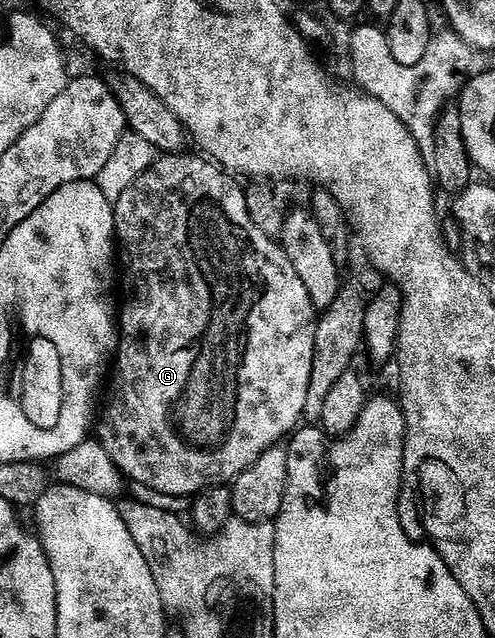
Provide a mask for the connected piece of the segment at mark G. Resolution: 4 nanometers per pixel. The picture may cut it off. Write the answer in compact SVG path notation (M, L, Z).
M166 154L158 158L146 173L141 174L124 191L120 200L113 203L120 264L126 267L126 305L120 308L120 339L116 371L113 373L114 397L110 400L110 409L97 435L127 481L143 483L162 494L193 498L208 488L229 485L237 476L244 474L244 470L248 470L248 466L252 466L260 454L281 445L303 423L320 312L314 307L312 298L308 298L308 290L304 282L300 282L300 274L296 274L292 262L288 262L288 254L282 249L281 243L275 237L264 234L256 222L248 222L250 215L243 185L238 185L234 181L237 179L217 163L201 155L186 155Z

